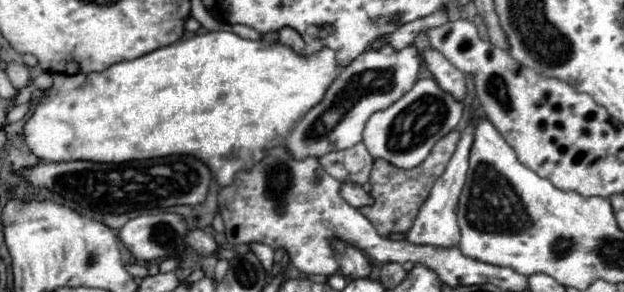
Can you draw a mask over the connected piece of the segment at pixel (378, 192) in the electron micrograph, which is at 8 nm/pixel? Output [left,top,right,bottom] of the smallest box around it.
[359,130,459,236]

